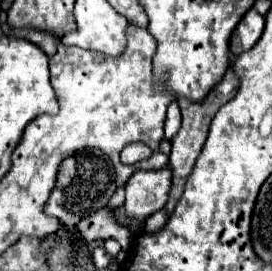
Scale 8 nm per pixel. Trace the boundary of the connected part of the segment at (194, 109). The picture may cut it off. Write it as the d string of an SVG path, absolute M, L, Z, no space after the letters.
M228 69L228 73L224 75L224 79L210 91L210 95L202 101L202 103L190 103L190 101L184 101L180 99L180 109L182 109L182 127L178 131L178 135L172 139L172 153L170 153L170 169L172 169L172 189L170 189L170 195L168 195L168 201L166 201L166 215L172 215L182 191L184 191L184 185L186 185L186 179L194 167L194 161L196 157L200 155L202 151L202 145L206 141L206 135L208 135L208 127L210 127L210 121L212 117L216 115L216 111L226 103L230 101L234 95L236 95L236 87L238 81L234 77L234 73Z

